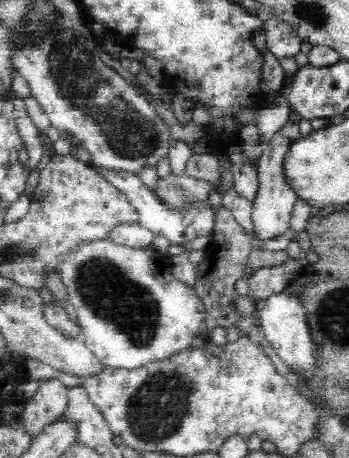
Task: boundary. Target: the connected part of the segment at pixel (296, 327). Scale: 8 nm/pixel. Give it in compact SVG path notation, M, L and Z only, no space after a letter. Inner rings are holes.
M282 291L260 301L259 308L265 337L287 367L291 368L292 372L310 367L315 369L316 358L302 302L288 291Z

